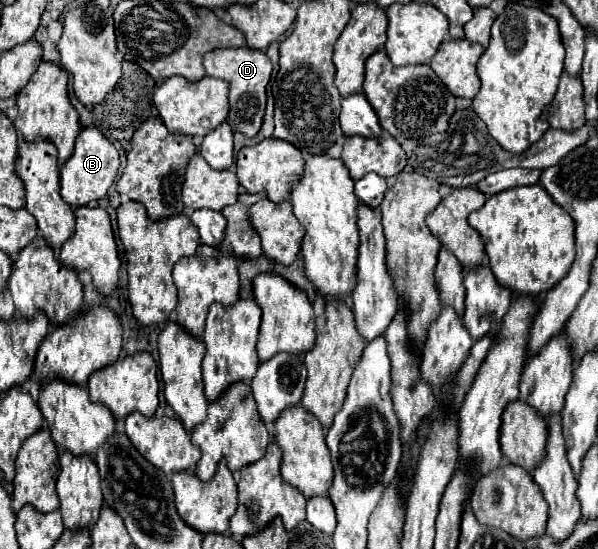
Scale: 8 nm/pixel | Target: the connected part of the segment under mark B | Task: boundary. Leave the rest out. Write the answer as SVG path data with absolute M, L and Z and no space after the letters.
M87 126L85 130L79 132L73 154L61 166L61 196L63 196L63 200L73 208L97 204L97 200L103 198L107 194L109 186L115 182L117 170L119 170L117 148L101 134L99 128Z

